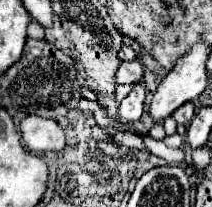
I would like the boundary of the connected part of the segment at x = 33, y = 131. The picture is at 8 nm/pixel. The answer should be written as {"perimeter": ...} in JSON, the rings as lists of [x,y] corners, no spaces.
{"perimeter":[[[29,115],[21,121],[21,135],[31,153],[61,151],[65,147],[65,131],[57,121],[39,115]]]}

